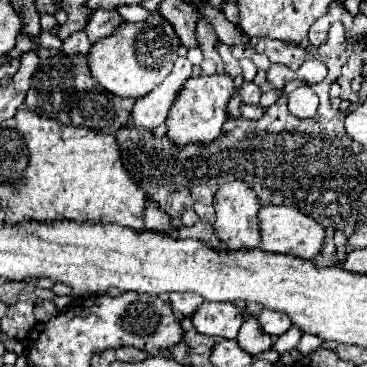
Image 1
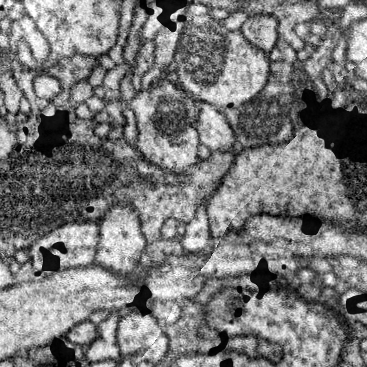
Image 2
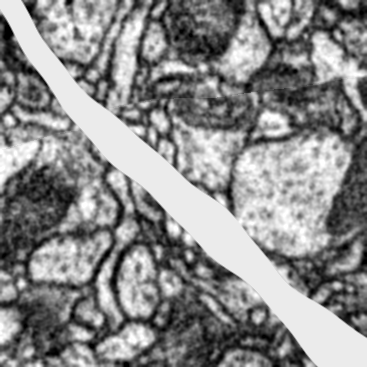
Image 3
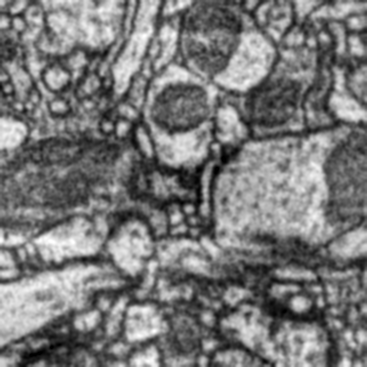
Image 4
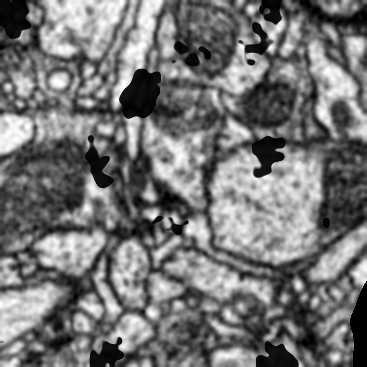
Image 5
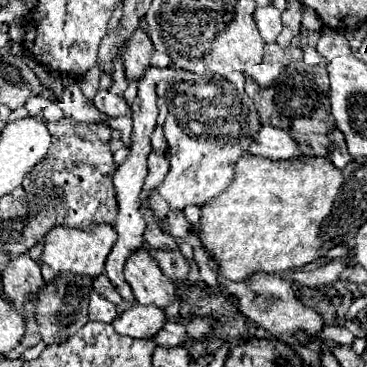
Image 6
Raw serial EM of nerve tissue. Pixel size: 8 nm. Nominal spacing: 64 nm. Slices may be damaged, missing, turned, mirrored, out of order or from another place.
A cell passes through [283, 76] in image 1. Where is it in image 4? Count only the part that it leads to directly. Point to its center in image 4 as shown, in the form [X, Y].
[91, 84]

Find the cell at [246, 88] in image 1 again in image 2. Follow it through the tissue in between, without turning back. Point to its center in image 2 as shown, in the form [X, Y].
[113, 114]

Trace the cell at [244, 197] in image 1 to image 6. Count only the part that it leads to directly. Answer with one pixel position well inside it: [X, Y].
[151, 288]

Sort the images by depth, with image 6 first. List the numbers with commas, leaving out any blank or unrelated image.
6, 3, 5, 4, 2, 1

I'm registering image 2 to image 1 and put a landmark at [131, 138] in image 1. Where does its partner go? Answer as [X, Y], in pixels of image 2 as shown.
[227, 150]

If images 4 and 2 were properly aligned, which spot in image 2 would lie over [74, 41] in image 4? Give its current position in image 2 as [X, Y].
[66, 53]

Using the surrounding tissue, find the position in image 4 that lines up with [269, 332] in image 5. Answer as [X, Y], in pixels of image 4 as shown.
[270, 332]

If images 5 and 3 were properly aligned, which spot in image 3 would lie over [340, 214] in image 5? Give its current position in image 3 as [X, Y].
[361, 206]

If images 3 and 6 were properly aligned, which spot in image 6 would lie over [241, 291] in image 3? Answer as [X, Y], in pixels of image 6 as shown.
[253, 282]

